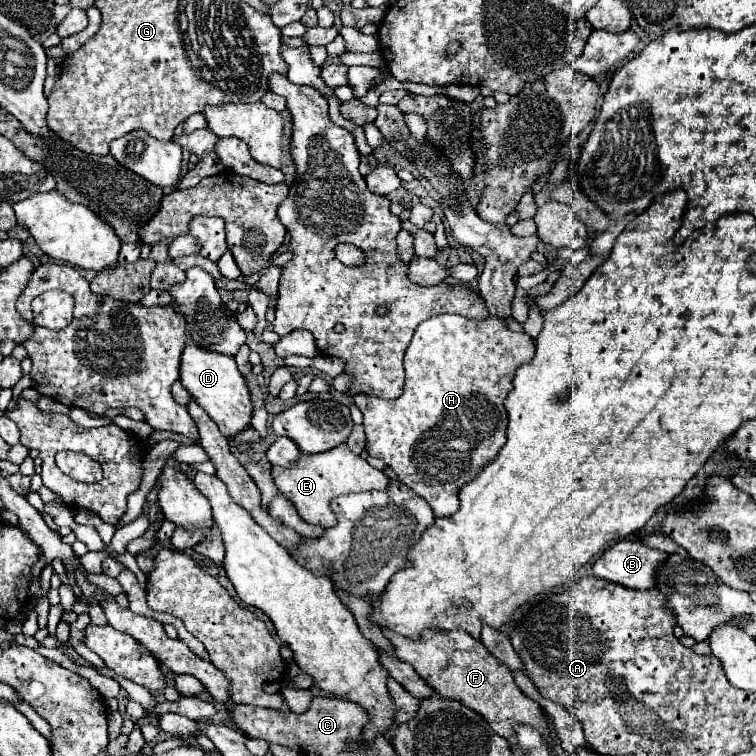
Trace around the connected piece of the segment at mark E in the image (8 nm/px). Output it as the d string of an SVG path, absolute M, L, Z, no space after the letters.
M341 445L339 449L329 449L325 453L301 453L301 457L289 467L273 467L271 471L275 485L279 491L295 505L297 513L303 521L323 527L333 527L335 515L329 509L329 501L337 495L345 493L359 493L359 491L383 491L387 487L387 477L383 471L373 469L361 455L355 455L347 445Z

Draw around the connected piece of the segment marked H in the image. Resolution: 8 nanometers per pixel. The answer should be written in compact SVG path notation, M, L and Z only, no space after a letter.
M437 315L433 321L423 321L417 329L415 329L415 335L405 351L405 387L403 387L403 393L399 399L379 399L379 397L369 397L369 395L353 395L353 401L355 405L361 409L363 413L363 427L365 427L365 433L367 433L367 453L371 457L377 457L381 461L385 461L385 465L389 465L395 475L407 483L419 497L423 497L429 507L433 509L435 517L451 517L457 509L459 509L459 491L465 483L473 481L495 457L497 453L501 451L501 447L505 445L507 437L505 437L505 431L507 431L507 411L505 411L505 397L507 393L511 391L511 381L515 377L515 371L525 365L527 361L531 361L535 355L535 339L529 337L527 333L515 333L511 331L499 317L495 315L487 315L483 321L477 321L477 319L467 319L467 317L461 317L461 315Z

